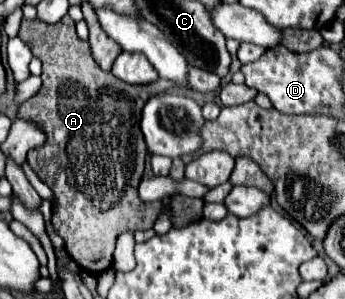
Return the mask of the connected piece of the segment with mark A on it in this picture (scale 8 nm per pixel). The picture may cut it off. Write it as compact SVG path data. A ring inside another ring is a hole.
M69 16L59 20L57 24L45 24L39 20L25 20L19 28L19 38L27 42L33 56L41 60L43 64L43 86L39 94L21 104L17 108L17 118L35 122L47 136L45 144L33 150L33 160L29 160L31 168L41 176L41 180L51 188L55 206L53 206L53 228L63 238L67 254L83 268L89 270L91 276L99 278L103 270L111 268L113 262L113 250L117 244L117 238L123 232L137 232L153 228L159 214L169 214L173 228L183 228L195 220L201 220L203 212L203 200L201 198L177 198L171 200L171 204L163 206L163 202L151 202L145 204L139 200L137 188L145 170L145 158L147 158L147 146L143 142L143 132L139 130L139 118L145 102L161 94L169 88L173 88L173 82L157 80L153 84L143 86L131 86L115 78L113 74L103 72L95 60L91 58L89 42L83 42L75 34L75 24Z

